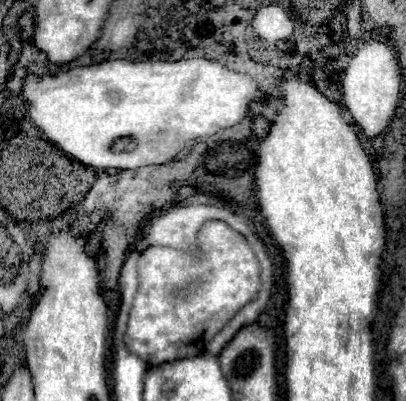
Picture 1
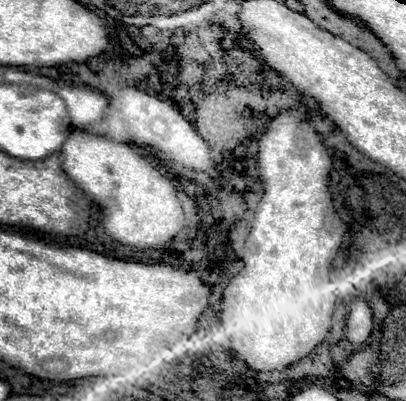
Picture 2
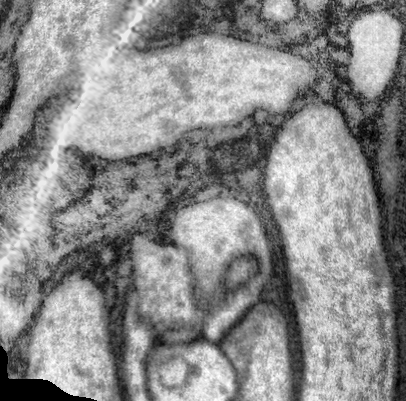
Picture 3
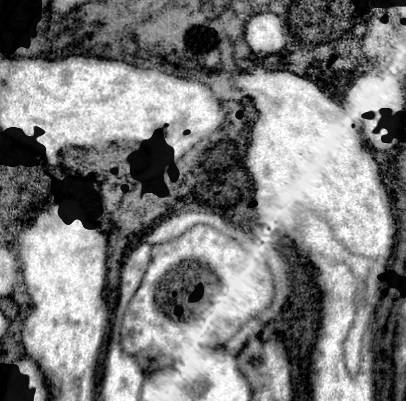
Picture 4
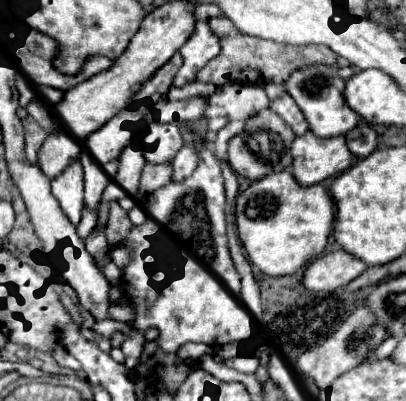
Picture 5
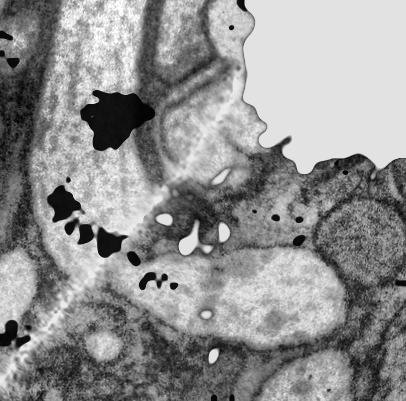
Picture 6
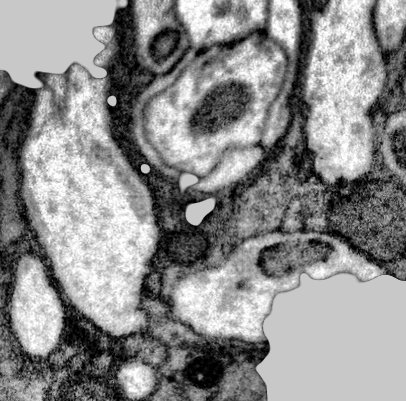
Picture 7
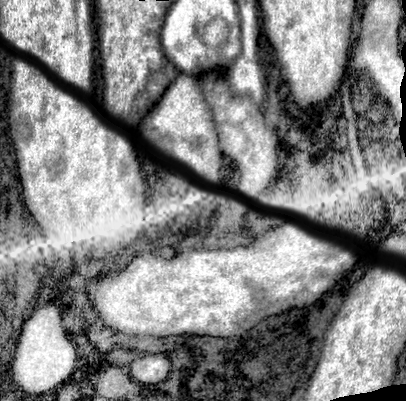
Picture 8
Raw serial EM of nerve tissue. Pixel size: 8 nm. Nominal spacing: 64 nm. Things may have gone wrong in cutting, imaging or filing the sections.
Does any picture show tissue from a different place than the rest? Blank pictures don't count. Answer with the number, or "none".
5

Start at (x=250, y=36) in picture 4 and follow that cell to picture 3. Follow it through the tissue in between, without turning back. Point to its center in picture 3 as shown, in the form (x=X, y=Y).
(x=278, y=8)

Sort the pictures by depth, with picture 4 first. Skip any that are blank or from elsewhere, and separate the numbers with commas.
4, 7, 1, 6, 3, 8, 2

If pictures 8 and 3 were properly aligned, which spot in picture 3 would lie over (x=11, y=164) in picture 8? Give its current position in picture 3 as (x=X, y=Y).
(x=391, y=248)

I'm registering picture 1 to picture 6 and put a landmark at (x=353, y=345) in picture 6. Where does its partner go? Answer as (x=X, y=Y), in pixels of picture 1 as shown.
(x=34, y=81)

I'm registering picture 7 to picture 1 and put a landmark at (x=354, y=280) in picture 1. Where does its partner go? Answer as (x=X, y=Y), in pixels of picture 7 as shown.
(x=48, y=118)

